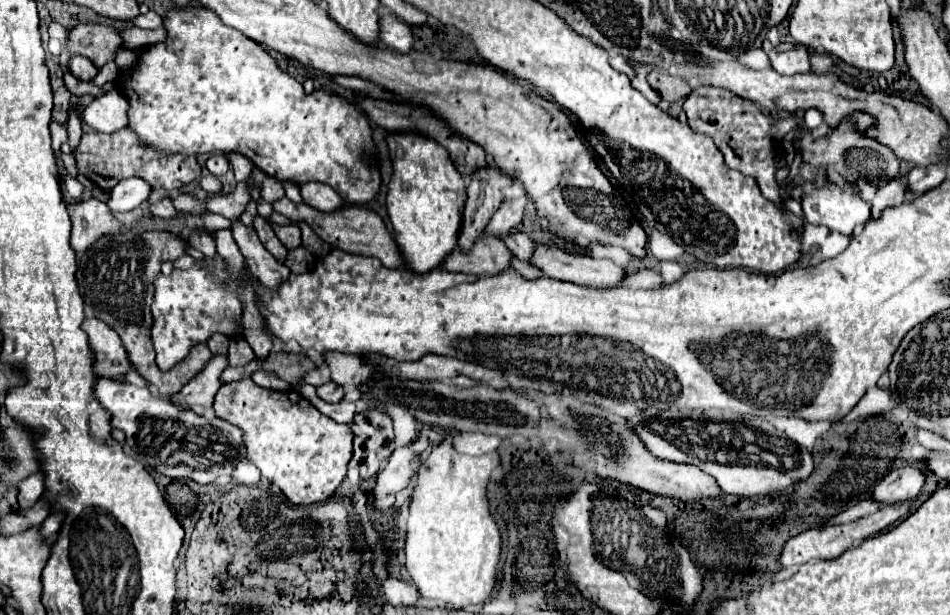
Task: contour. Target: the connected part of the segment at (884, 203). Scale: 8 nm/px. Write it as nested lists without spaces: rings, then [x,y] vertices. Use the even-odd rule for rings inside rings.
[[[890,179],[884,187],[878,189],[876,197],[872,199],[872,217],[876,219],[886,207],[902,205],[906,199],[906,183],[902,179]]]

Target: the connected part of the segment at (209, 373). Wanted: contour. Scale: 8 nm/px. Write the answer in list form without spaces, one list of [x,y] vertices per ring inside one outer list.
[[[212,357],[210,363],[206,365],[206,369],[176,395],[174,403],[180,407],[186,407],[186,409],[192,409],[192,407],[210,409],[214,403],[214,395],[220,389],[218,377],[226,365],[228,365],[226,357]]]

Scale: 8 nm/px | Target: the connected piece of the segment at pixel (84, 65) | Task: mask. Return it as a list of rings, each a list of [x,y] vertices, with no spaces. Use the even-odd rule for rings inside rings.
[[[76,55],[76,57],[72,57],[72,59],[68,61],[68,71],[70,71],[76,79],[80,79],[80,81],[90,81],[90,79],[94,79],[96,73],[98,73],[98,69],[96,69],[86,57],[80,57],[80,55]]]

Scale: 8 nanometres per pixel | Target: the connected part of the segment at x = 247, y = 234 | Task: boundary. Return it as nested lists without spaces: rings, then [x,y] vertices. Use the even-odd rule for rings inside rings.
[[[234,221],[232,225],[232,235],[246,259],[248,269],[252,271],[252,275],[266,287],[278,287],[282,281],[288,279],[290,269],[276,261],[260,243],[256,231],[252,227],[244,227],[240,221]]]

